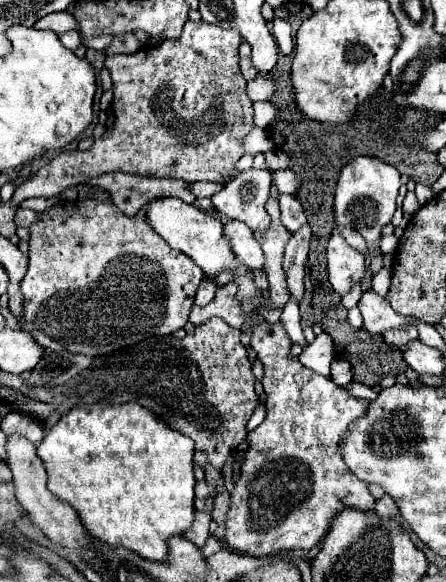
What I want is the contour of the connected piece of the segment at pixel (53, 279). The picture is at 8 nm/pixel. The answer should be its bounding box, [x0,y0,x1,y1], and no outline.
[20,199,204,355]

